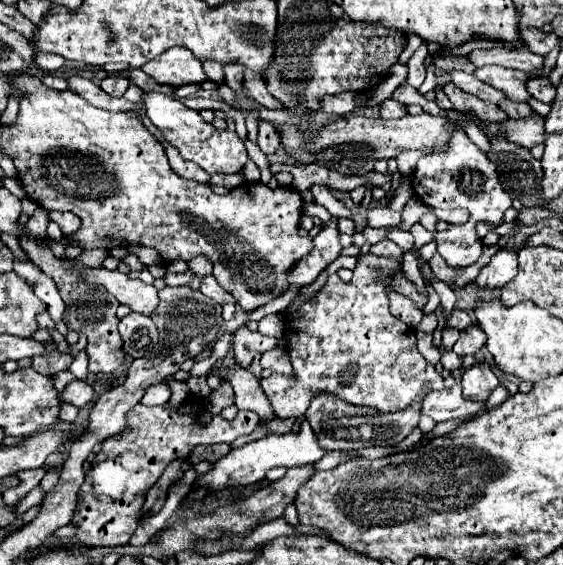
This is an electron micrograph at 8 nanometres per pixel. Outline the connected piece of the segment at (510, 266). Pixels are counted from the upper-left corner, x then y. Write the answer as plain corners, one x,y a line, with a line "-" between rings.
499,249
487,267
481,269
477,277
479,287
499,289
501,285
507,285
517,275
517,253
511,249

